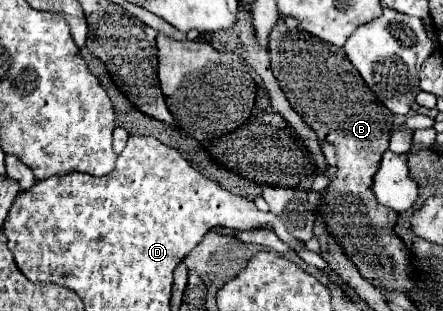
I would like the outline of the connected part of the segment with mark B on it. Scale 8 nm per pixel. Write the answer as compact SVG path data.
M280 16L278 22L274 24L270 36L268 36L268 52L270 52L270 62L272 62L272 72L284 90L288 102L292 108L304 118L304 122L316 132L316 136L328 144L336 146L336 156L338 156L338 168L336 174L330 178L330 188L318 202L320 214L330 230L330 234L340 242L348 258L356 264L360 274L372 282L374 286L388 286L398 294L404 294L412 288L416 280L414 272L408 268L410 266L410 256L408 248L400 242L400 238L394 232L396 224L396 212L390 208L378 204L374 192L372 192L372 176L376 174L380 166L382 154L388 150L388 140L390 140L390 130L394 126L394 114L376 100L374 92L364 84L362 76L358 70L352 66L348 60L344 48L336 48L328 42L322 42L320 38L296 28L290 30L284 24L284 18Z

